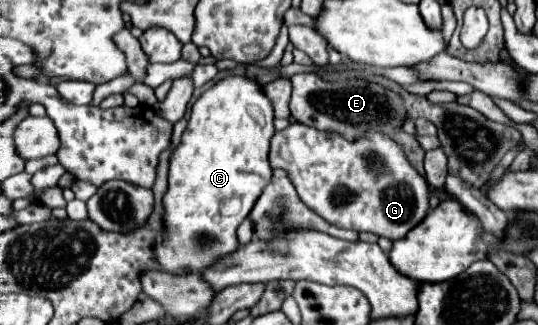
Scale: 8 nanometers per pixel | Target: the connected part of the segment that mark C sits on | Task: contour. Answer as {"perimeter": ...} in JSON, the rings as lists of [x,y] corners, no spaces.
{"perimeter":[[[231,74],[215,82],[205,90],[191,108],[191,118],[183,132],[179,148],[169,162],[169,188],[163,198],[163,242],[157,244],[157,258],[171,274],[199,274],[211,266],[213,260],[233,252],[237,248],[237,226],[251,212],[259,194],[271,180],[271,166],[267,160],[269,140],[275,134],[273,128],[273,104],[265,96],[263,86],[249,76]]]}

